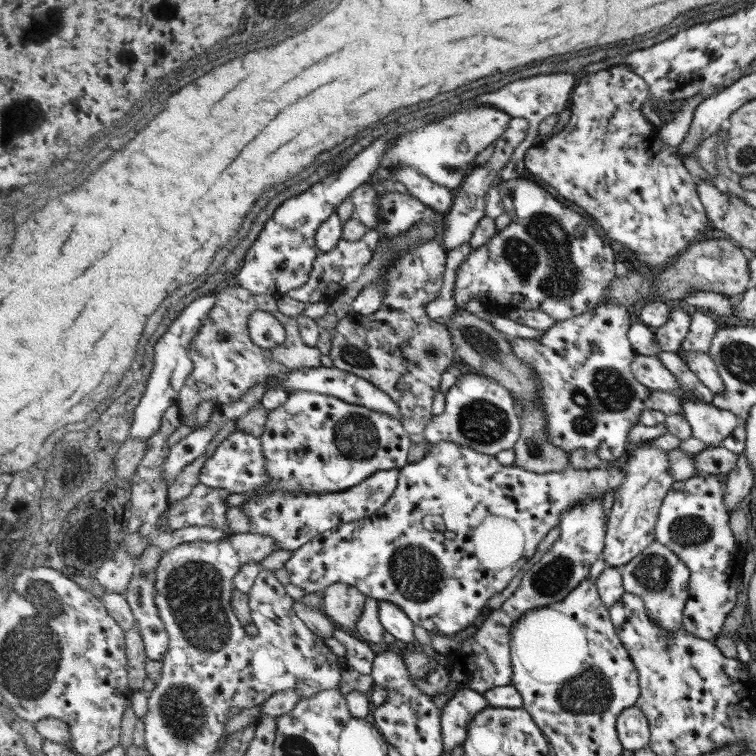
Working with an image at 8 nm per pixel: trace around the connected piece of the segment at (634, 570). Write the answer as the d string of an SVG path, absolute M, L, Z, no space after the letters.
M655 541L645 551L622 568L626 592L643 596L648 613L664 629L674 633L684 624L684 610L690 592L691 569L687 563L668 546Z

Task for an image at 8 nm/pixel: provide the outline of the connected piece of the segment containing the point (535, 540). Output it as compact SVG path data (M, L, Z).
M447 441L432 445L432 450L425 458L413 464L407 464L400 470L400 474L394 495L381 510L376 512L375 516L367 517L359 522L347 522L347 524L342 524L332 531L317 536L293 553L286 564L286 569L290 572L291 583L300 586L307 593L325 591L326 588L337 583L350 584L357 587L367 597L375 598L378 601L387 600L399 605L399 608L402 608L403 612L406 612L416 625L423 626L432 632L439 630L439 634L442 636L447 635L458 640L459 634L463 630L469 630L469 626L473 626L483 616L483 610L487 608L487 600L491 600L495 594L498 595L502 590L505 590L513 578L517 576L517 573L525 568L527 562L532 560L547 534L559 527L559 518L562 518L562 514L566 510L570 510L584 500L590 500L594 496L603 496L607 492L614 494L626 479L623 463L611 463L611 465L597 468L597 470L576 470L570 466L563 472L545 474L530 472L529 469L520 468L518 465L503 465L499 463L496 456L481 454L467 446Z

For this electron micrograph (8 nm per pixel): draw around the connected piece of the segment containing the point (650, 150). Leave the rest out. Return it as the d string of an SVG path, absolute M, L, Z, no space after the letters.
M619 66L607 69L607 71L599 71L583 76L573 91L571 104L569 105L571 116L568 123L547 141L531 147L526 152L524 161L526 162L526 170L529 176L547 182L549 186L557 190L559 196L563 196L569 202L573 202L573 204L581 207L584 212L587 212L589 216L592 216L593 219L598 220L600 222L599 226L603 228L610 238L628 247L640 261L655 266L654 272L656 273L653 274L658 275L659 268L664 266L669 258L673 258L675 254L683 254L687 247L691 245L691 242L701 236L701 230L705 230L709 226L710 218L698 193L700 182L695 176L691 176L689 170L683 165L683 158L680 158L680 154L678 154L678 147L665 144L660 136L659 128L653 126L646 119L646 116L643 116L642 106L645 104L645 101L648 101L649 95L649 84L645 82L642 76L631 70L631 67Z

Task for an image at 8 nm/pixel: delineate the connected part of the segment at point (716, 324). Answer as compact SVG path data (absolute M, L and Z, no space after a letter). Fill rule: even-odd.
M699 308L692 310L690 331L683 346L676 352L683 361L687 361L686 352L707 353L712 348L714 334L724 325L724 316Z

